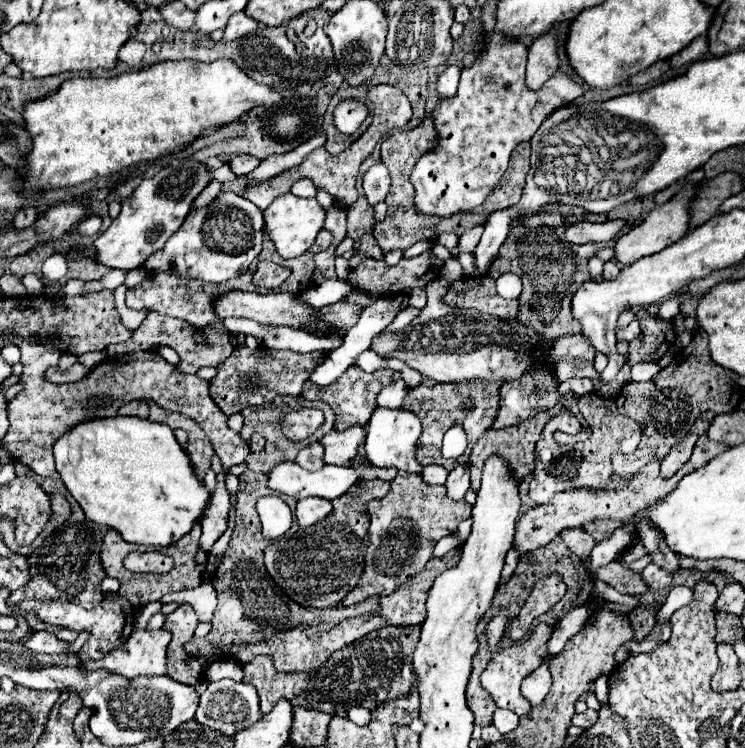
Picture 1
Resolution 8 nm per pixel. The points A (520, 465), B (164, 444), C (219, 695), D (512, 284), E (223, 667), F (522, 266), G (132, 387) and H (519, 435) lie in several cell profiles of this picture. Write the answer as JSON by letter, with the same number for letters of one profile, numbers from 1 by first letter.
{"A":1,"B":2,"C":3,"D":4,"E":5,"F":6,"G":7,"H":1}

